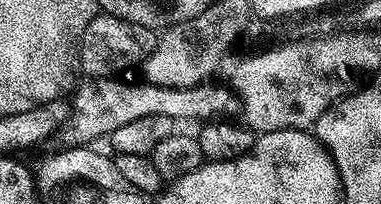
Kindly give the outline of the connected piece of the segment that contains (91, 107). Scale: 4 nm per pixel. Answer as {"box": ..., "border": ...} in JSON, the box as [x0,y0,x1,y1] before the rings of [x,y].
{"box":[56,77,235,149],"border":[[[95,77],[82,80],[72,94],[67,123],[63,123],[58,131],[56,144],[59,143],[61,149],[84,149],[97,143],[93,141],[100,137],[101,140],[108,139],[117,128],[147,115],[167,115],[174,119],[182,117],[185,121],[205,123],[224,114],[221,112],[235,101],[234,94],[224,84],[202,83],[190,89],[171,89],[148,83],[136,85],[133,81],[125,80],[129,79]]]}

